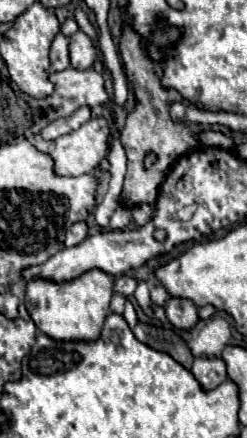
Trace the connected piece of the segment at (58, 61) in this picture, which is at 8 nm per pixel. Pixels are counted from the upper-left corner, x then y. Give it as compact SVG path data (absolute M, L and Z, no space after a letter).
M58 34L50 48L50 72L60 72L70 66L68 60L68 38Z

